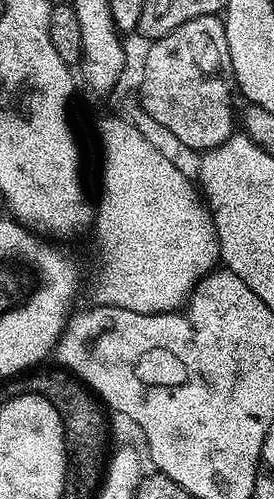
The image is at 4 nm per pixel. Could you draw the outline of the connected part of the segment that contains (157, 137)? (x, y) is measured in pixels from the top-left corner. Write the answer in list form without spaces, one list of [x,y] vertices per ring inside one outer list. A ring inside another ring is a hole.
[[[138,32],[128,33],[124,37],[123,49],[125,50],[125,63],[118,75],[117,82],[107,94],[110,106],[108,109],[112,112],[112,115],[136,127],[136,129],[140,131],[141,136],[145,138],[151,146],[156,147],[169,162],[172,162],[173,166],[176,166],[177,170],[181,171],[181,174],[185,174],[186,177],[193,180],[199,175],[202,155],[187,146],[185,142],[178,141],[165,126],[162,126],[161,122],[154,121],[154,119],[145,112],[144,106],[139,100],[140,86],[145,80],[145,63],[152,42],[153,40],[146,38],[145,35],[141,35]]]

